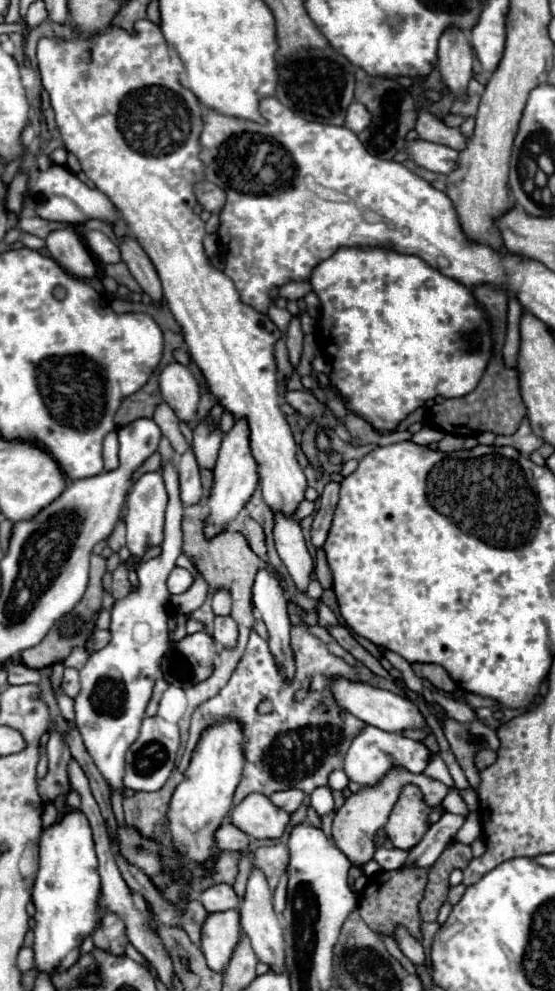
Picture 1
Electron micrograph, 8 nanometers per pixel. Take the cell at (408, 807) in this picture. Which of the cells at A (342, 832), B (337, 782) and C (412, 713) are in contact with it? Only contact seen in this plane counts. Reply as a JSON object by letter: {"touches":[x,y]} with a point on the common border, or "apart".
{"A":{"touches":[398,797]},"B":"apart","C":"apart"}

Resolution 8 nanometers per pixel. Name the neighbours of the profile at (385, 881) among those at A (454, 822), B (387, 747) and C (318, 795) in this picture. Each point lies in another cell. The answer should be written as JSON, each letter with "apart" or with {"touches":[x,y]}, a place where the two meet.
{"A":{"touches":[417,866]},"B":"apart","C":"apart"}

